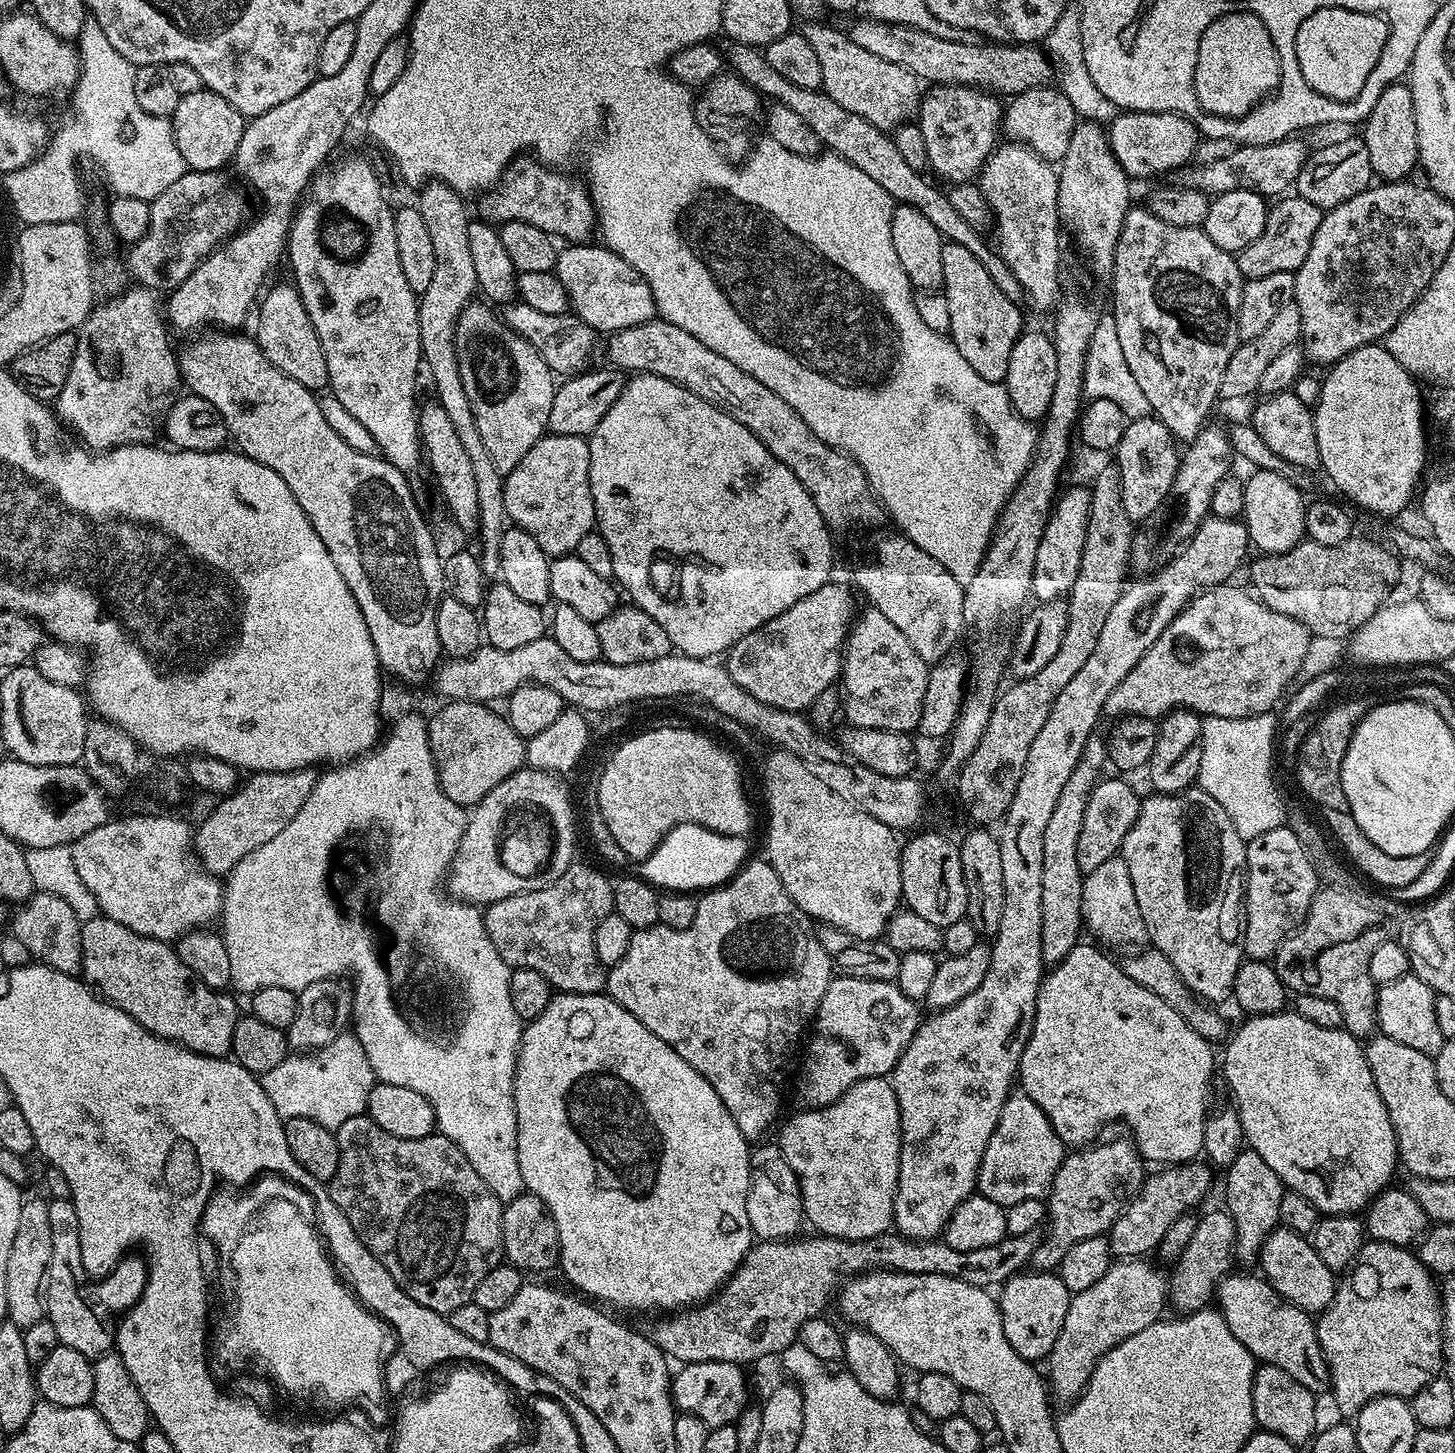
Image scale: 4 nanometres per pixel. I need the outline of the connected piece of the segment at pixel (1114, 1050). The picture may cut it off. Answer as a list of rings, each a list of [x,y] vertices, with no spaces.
[[[1087,942],[1076,944],[1074,950],[1070,950],[1070,954],[1066,954],[1066,958],[1062,958],[1062,962],[1055,965],[1043,977],[1040,992],[1036,996],[1036,1013],[1032,1023],[1032,1033],[1028,1039],[1026,1050],[1022,1050],[1022,1058],[1020,1059],[1019,1087],[1024,1087],[1021,1088],[1023,1095],[1029,1096],[1034,1102],[1038,1102],[1038,1106],[1042,1106],[1050,1126],[1054,1126],[1058,1138],[1065,1146],[1091,1145],[1097,1139],[1097,1137],[1095,1138],[1096,1131],[1103,1124],[1108,1124],[1111,1120],[1121,1120],[1132,1131],[1132,1136],[1130,1135],[1131,1143],[1145,1161],[1153,1160],[1156,1166],[1187,1164],[1195,1161],[1201,1155],[1204,1146],[1202,1142],[1202,1122],[1204,1121],[1205,1107],[1210,1099],[1210,1085],[1213,1083],[1213,1045],[1204,1040],[1194,1030],[1190,1030],[1186,1018],[1182,1018],[1182,1014],[1178,1014],[1178,1010],[1166,1006],[1166,1002],[1162,1002],[1162,998],[1158,998],[1158,994],[1146,990],[1146,986],[1138,986],[1138,982],[1134,982],[1134,978],[1126,975],[1119,963],[1115,964],[1107,956],[1107,954],[1109,955],[1107,951],[1101,950],[1095,943],[1092,944],[1087,944]]]

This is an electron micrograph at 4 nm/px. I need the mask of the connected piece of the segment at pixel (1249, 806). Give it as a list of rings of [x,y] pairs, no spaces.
[[[1271,711],[1261,716],[1247,716],[1246,718],[1218,718],[1207,717],[1202,723],[1202,734],[1198,747],[1202,750],[1200,759],[1199,787],[1203,788],[1226,814],[1230,814],[1230,822],[1234,822],[1234,830],[1244,841],[1253,840],[1258,834],[1266,834],[1266,830],[1281,827],[1286,820],[1284,804],[1276,793],[1276,784],[1272,781],[1272,747],[1276,744],[1276,720]]]

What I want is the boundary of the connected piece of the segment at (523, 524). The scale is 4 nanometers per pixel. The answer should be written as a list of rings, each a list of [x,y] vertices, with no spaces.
[[[545,434],[538,443],[530,446],[530,454],[514,466],[504,477],[504,493],[506,494],[506,510],[509,521],[520,528],[550,558],[566,556],[577,551],[576,548],[588,536],[588,531],[596,528],[596,511],[594,498],[590,494],[590,450],[588,440],[583,436],[554,436]]]

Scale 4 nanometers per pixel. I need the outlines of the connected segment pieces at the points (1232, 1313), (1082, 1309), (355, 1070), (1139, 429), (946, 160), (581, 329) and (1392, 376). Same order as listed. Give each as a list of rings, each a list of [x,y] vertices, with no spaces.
[[[1225,1275],[1220,1281],[1218,1311],[1226,1326],[1230,1326],[1234,1338],[1238,1338],[1238,1342],[1242,1342],[1242,1346],[1246,1346],[1246,1350],[1250,1350],[1257,1361],[1286,1370],[1286,1374],[1302,1382],[1306,1390],[1317,1394],[1327,1393],[1332,1387],[1332,1379],[1318,1342],[1313,1317],[1281,1298],[1259,1275],[1232,1275]]]
[[[1144,1258],[1121,1259],[1094,1286],[1073,1295],[1066,1322],[1062,1322],[1062,1334],[1058,1334],[1058,1342],[1054,1342],[1052,1353],[1046,1358],[1046,1384],[1055,1399],[1079,1400],[1092,1371],[1105,1356],[1161,1319],[1160,1311],[1166,1308],[1166,1280],[1148,1262]]]
[[[342,1034],[334,1042],[303,1054],[289,1054],[274,1070],[263,1073],[259,1081],[266,1098],[284,1120],[310,1118],[318,1126],[333,1130],[349,1118],[367,1113],[370,1090],[378,1083],[370,1058],[366,1058],[366,1050],[362,1050],[355,1034]]]
[[[1155,415],[1140,416],[1137,420],[1129,419],[1124,425],[1124,433],[1114,450],[1114,462],[1122,474],[1122,506],[1126,506],[1126,514],[1134,522],[1143,522],[1155,512],[1161,511],[1163,500],[1169,499],[1172,483],[1180,465],[1181,453],[1176,452],[1177,437]]]
[[[963,86],[929,87],[921,95],[918,113],[922,142],[926,142],[928,168],[949,180],[949,185],[969,183],[997,147],[996,132],[998,136],[1001,118],[1002,104],[995,95]]]
[[[513,302],[503,309],[504,321],[513,330],[538,350],[540,357],[546,362],[546,366],[557,377],[567,378],[578,376],[589,367],[592,360],[592,351],[596,348],[598,333],[586,322],[582,322],[575,314],[541,314],[534,310],[534,306],[526,306],[523,302]]]
[[[1379,343],[1367,344],[1346,354],[1327,372],[1328,377],[1325,375],[1322,380],[1320,400],[1314,405],[1320,468],[1345,496],[1345,501],[1353,500],[1358,507],[1380,516],[1396,516],[1411,502],[1428,456],[1421,385]]]

